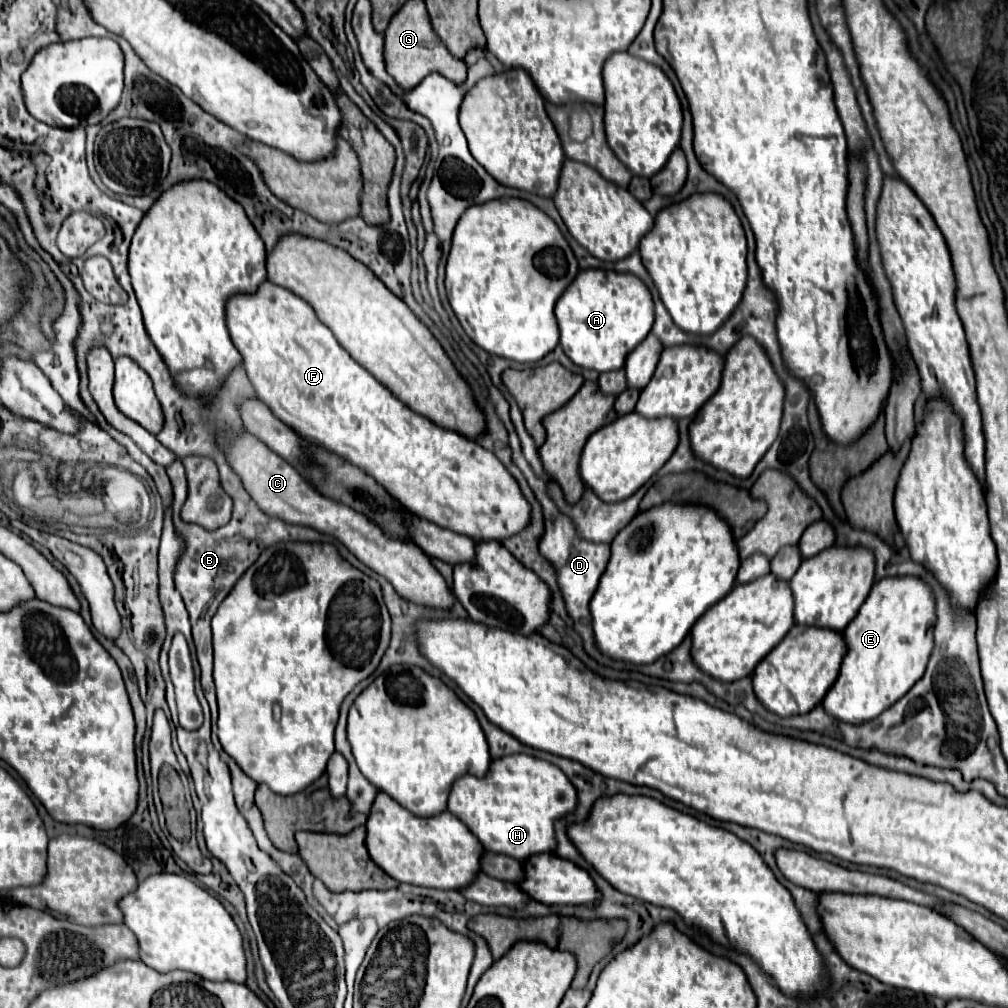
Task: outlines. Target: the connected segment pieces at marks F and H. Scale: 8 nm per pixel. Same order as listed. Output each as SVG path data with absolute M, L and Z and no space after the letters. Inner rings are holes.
M265 282L253 298L235 298L229 302L229 332L233 334L233 344L241 350L243 368L259 400L263 400L279 420L299 432L307 442L341 456L367 476L373 476L389 496L413 514L477 540L501 542L527 526L529 502L493 452L483 450L477 442L455 430L437 426L405 406L391 390L375 380L373 374L359 366L337 342L333 332L319 322L313 308L301 298L291 296L289 290ZM295 300L307 308L295 308Z
M517 754L491 762L489 776L461 778L449 796L449 812L455 814L483 844L485 850L525 862L533 854L555 852L557 838L553 824L577 808L577 790L553 764Z

